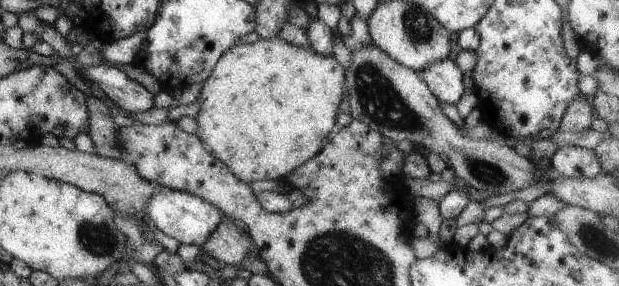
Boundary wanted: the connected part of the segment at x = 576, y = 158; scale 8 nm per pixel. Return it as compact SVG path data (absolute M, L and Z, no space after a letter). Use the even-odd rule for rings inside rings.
M578 146L558 148L551 157L551 165L564 178L593 178L602 171L596 152Z

